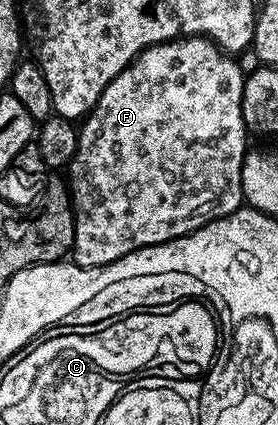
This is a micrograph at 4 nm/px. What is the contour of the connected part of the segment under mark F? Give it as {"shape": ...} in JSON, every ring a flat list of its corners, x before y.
{"shape":[[183,36,175,40,167,40,164,44,153,44,145,48,127,67,117,75,103,90,97,105,84,117,79,128,79,146,75,150,75,158,70,162,67,175,67,187,73,201,73,221,75,222,75,238,71,249,71,260,79,267,103,267,113,263,143,246,155,246,168,240,178,239,189,232,199,230,213,220,231,215,242,207,241,171,247,145,245,136,247,129,243,122,243,86,246,73,236,64,230,53,221,51,212,40,200,36]]}

